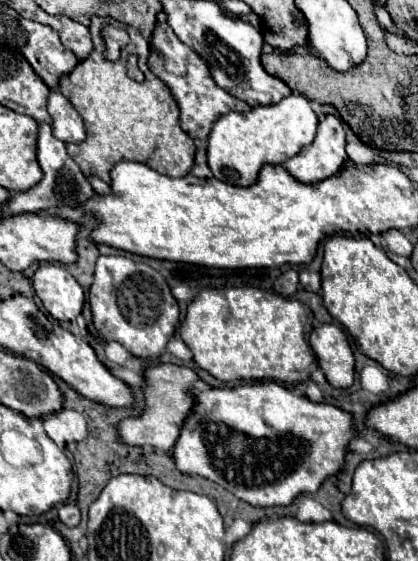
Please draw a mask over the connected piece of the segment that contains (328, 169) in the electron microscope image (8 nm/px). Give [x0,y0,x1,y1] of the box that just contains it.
[282,116,346,184]

